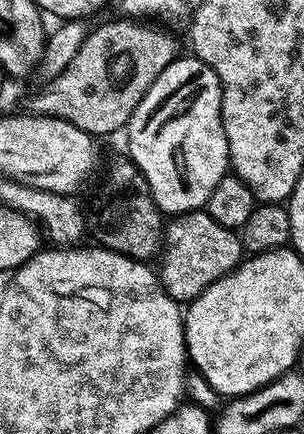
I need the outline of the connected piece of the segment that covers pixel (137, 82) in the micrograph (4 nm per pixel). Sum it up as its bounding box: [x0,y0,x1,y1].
[25,17,178,137]

